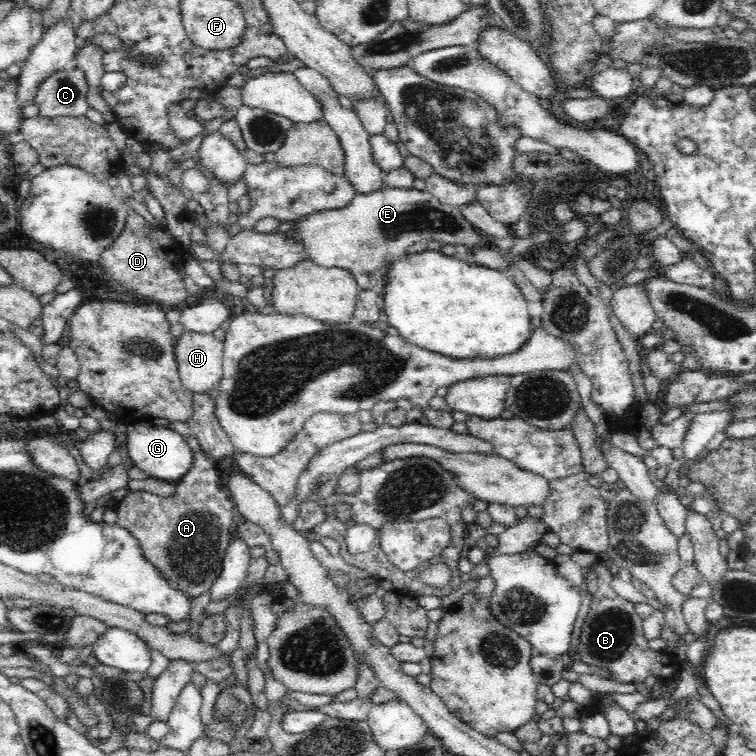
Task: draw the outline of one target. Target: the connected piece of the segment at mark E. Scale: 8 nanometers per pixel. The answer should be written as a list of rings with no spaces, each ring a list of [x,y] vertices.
[[[384,186],[370,194],[356,193],[345,208],[316,212],[307,218],[294,221],[294,224],[298,229],[298,236],[302,237],[303,244],[310,253],[308,259],[324,268],[348,269],[354,275],[370,274],[381,265],[397,260],[406,254],[414,242],[438,240],[444,244],[463,244],[466,248],[494,248],[492,235],[478,232],[458,207],[441,204],[433,194],[414,187],[407,189]]]

